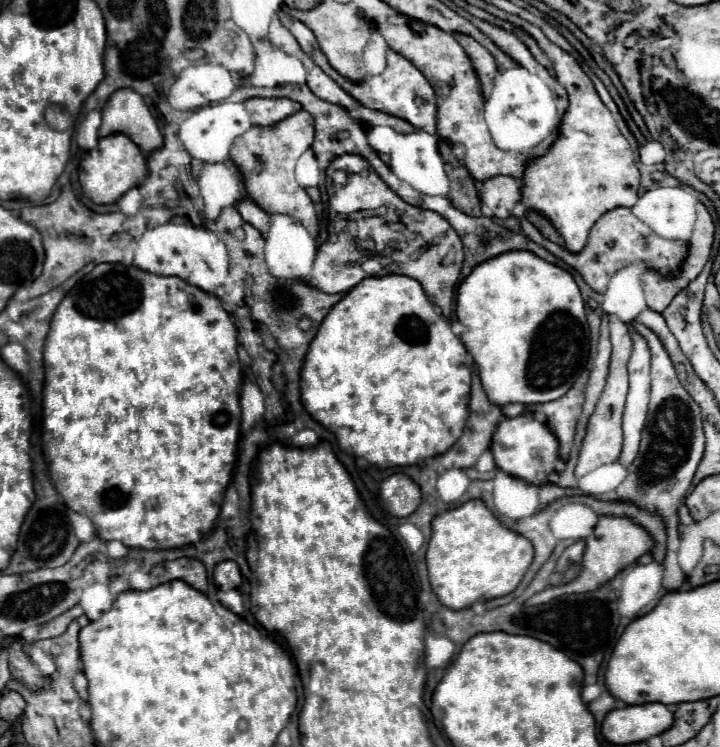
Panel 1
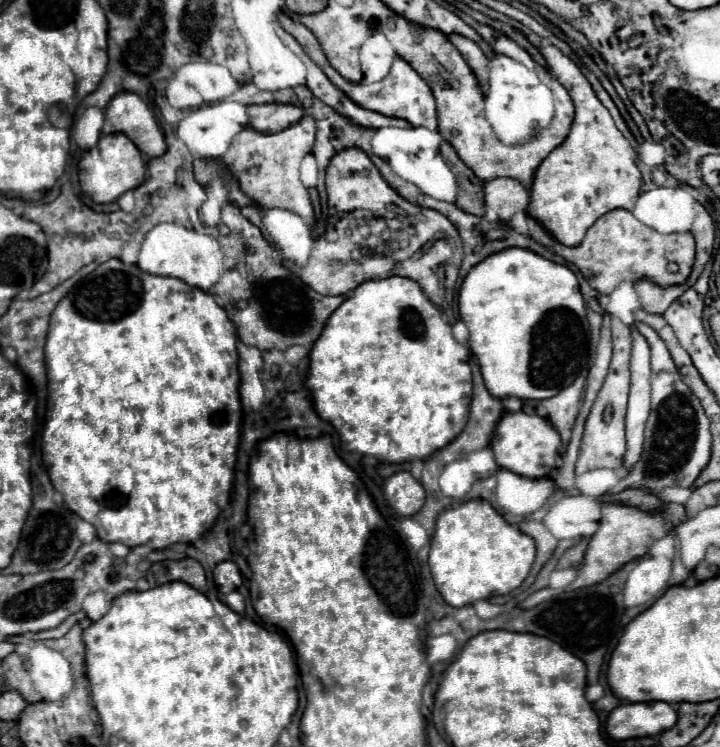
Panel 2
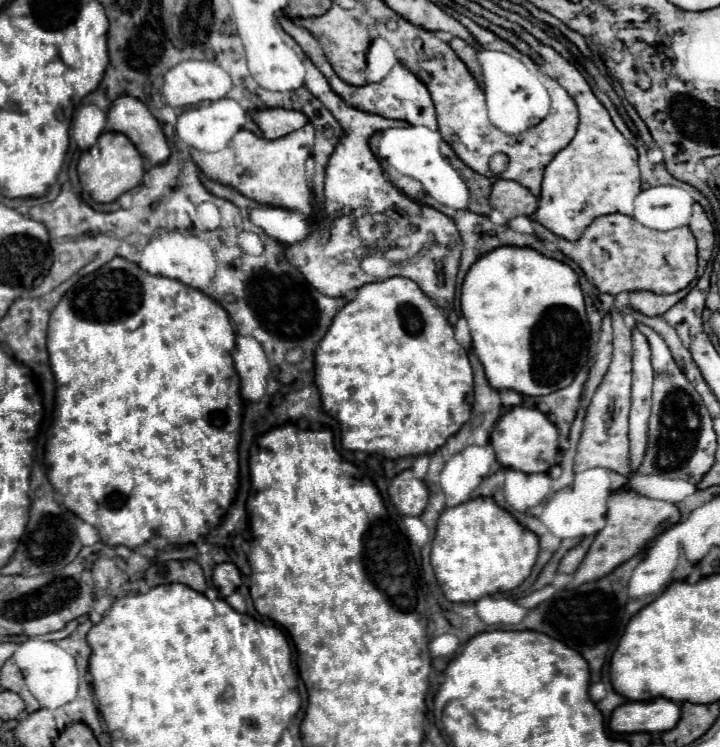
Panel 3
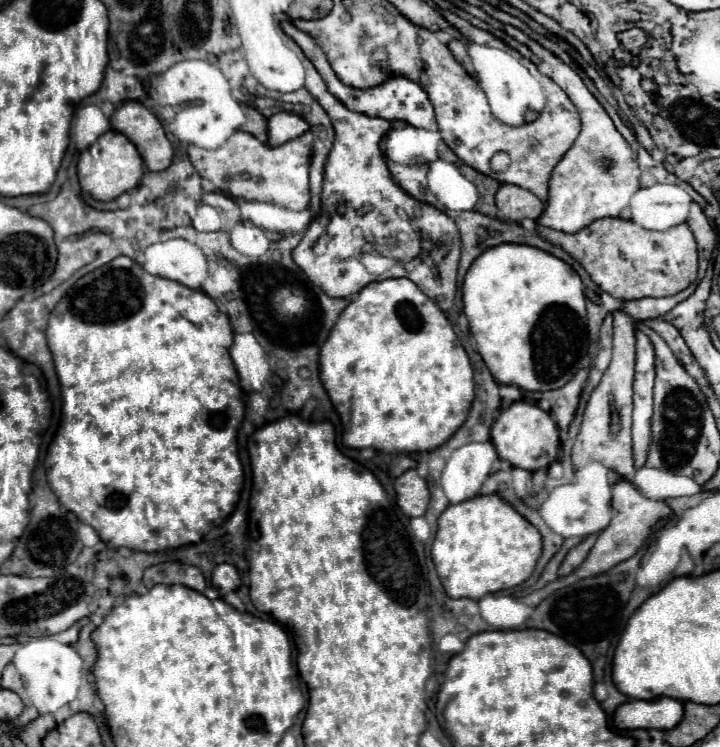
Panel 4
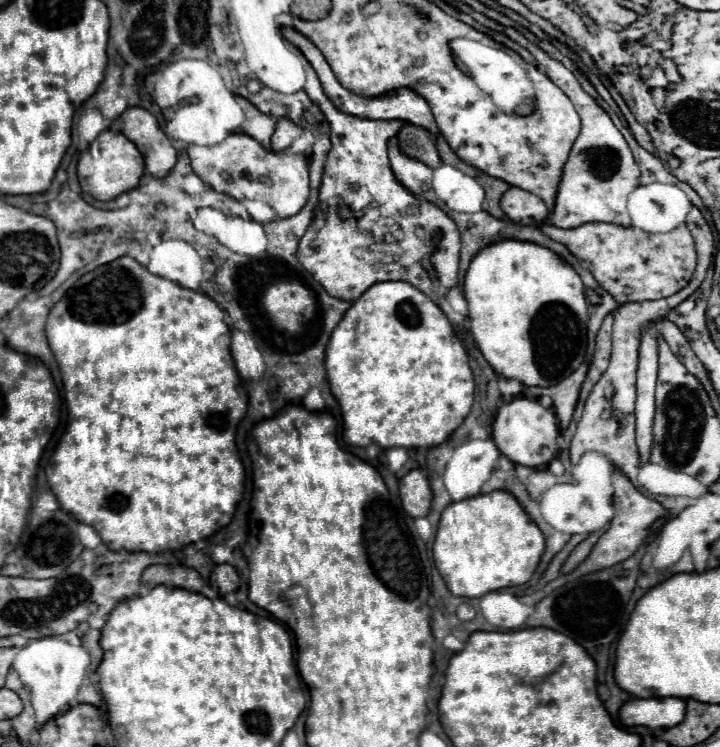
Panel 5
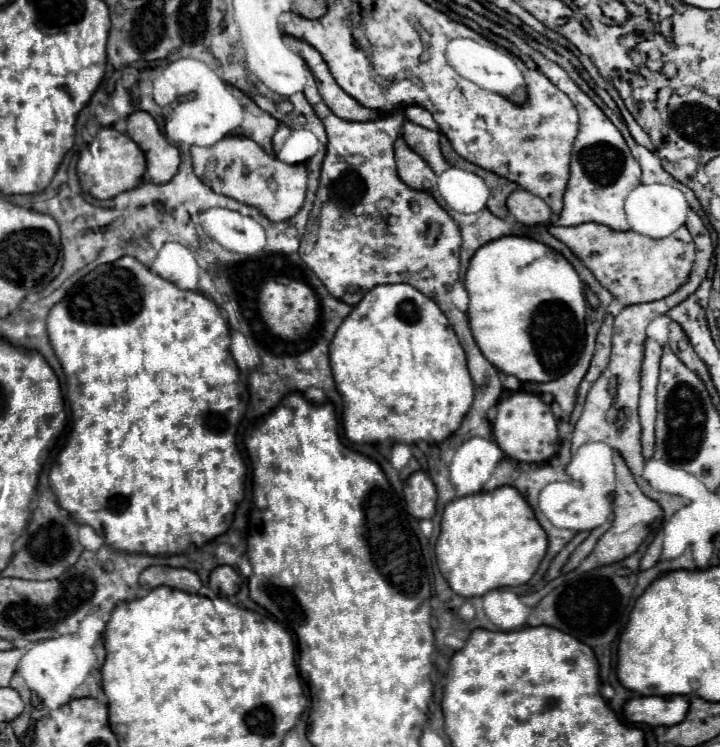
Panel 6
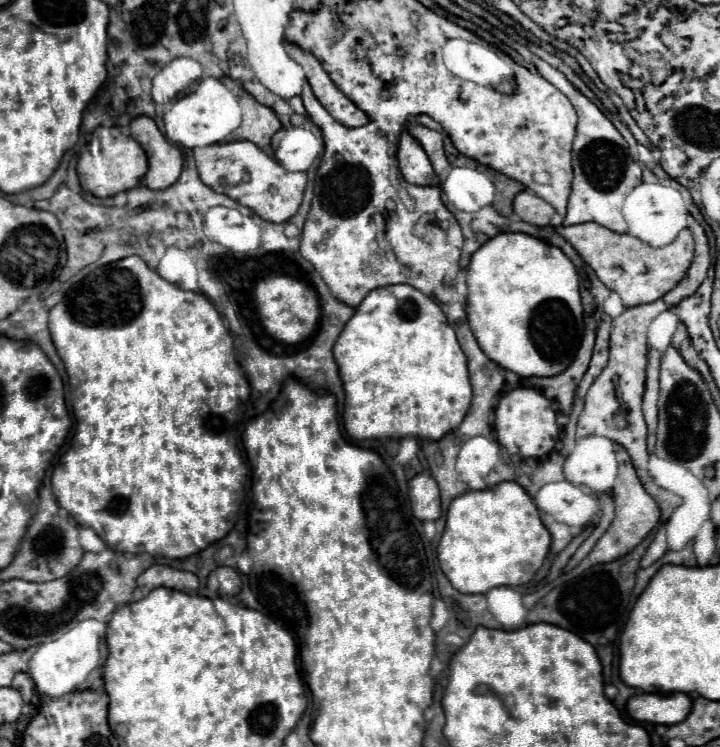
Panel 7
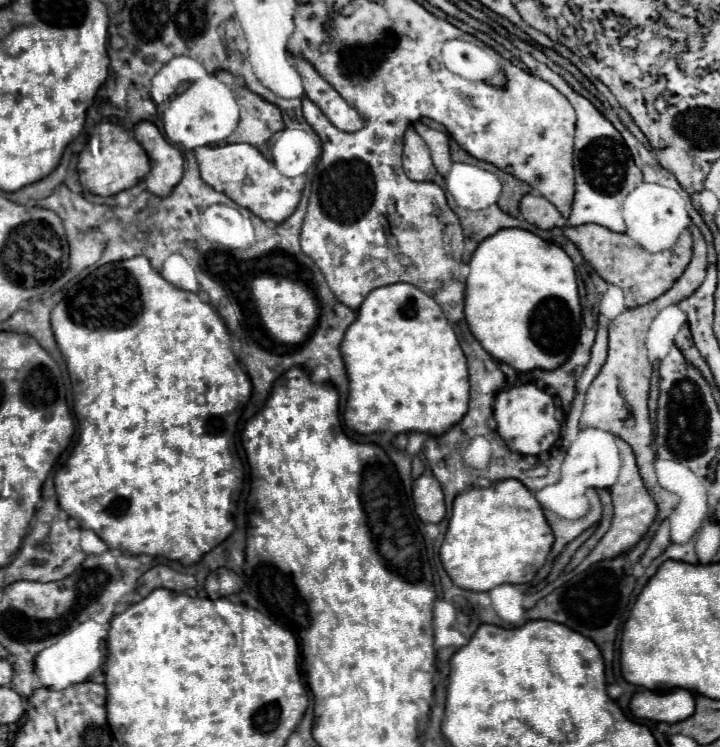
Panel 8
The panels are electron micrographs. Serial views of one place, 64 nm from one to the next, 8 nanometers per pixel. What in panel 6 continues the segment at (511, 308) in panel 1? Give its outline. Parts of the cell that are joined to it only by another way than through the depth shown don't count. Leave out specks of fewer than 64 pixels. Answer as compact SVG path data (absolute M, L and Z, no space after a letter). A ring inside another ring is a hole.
M504 236L500 240L494 240L492 244L484 244L484 248L480 248L468 266L466 278L464 278L464 286L466 292L470 296L470 306L468 306L468 318L470 318L470 330L472 336L478 344L478 348L482 350L482 354L486 356L488 362L492 362L500 372L504 374L512 374L516 376L520 382L550 382L556 380L560 376L564 376L564 372L568 372L580 358L582 350L584 350L584 342L586 342L586 332L584 332L584 320L586 320L586 300L584 300L584 290L582 290L582 280L576 274L576 270L572 268L572 264L556 250L552 250L546 244L540 244L532 238L526 236Z

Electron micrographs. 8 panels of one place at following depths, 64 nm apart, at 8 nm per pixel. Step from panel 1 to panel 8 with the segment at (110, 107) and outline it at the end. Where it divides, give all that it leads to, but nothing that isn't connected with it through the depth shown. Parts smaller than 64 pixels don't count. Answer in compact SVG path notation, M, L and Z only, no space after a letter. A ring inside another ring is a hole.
M142 120L134 126L134 136L148 152L148 158L152 164L144 180L146 190L156 196L168 196L172 188L182 180L184 174L182 152L170 142L166 142L160 130L148 120Z

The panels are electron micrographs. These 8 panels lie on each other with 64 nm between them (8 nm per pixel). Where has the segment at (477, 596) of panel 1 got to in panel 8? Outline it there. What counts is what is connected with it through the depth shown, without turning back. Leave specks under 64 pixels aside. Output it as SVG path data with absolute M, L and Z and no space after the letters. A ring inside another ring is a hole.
M502 480L490 488L470 488L456 496L444 542L440 546L440 562L450 580L464 590L488 592L500 584L526 584L546 562L554 536L542 514L542 506L520 480Z

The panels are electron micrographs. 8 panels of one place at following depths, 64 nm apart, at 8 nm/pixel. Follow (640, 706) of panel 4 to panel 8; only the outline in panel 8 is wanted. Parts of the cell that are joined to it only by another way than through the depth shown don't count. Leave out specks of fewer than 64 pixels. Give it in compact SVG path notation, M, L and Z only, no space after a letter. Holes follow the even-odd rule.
M682 688L668 692L636 692L630 700L630 712L636 718L676 724L694 712L694 694Z

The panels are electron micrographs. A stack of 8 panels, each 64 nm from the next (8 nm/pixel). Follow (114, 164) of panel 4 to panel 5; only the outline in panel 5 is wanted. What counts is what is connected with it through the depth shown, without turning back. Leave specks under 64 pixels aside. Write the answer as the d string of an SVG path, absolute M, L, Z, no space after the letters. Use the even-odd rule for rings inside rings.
M106 130L80 154L78 160L78 179L84 192L98 200L112 200L122 192L138 186L144 174L144 158L138 148L118 130Z

